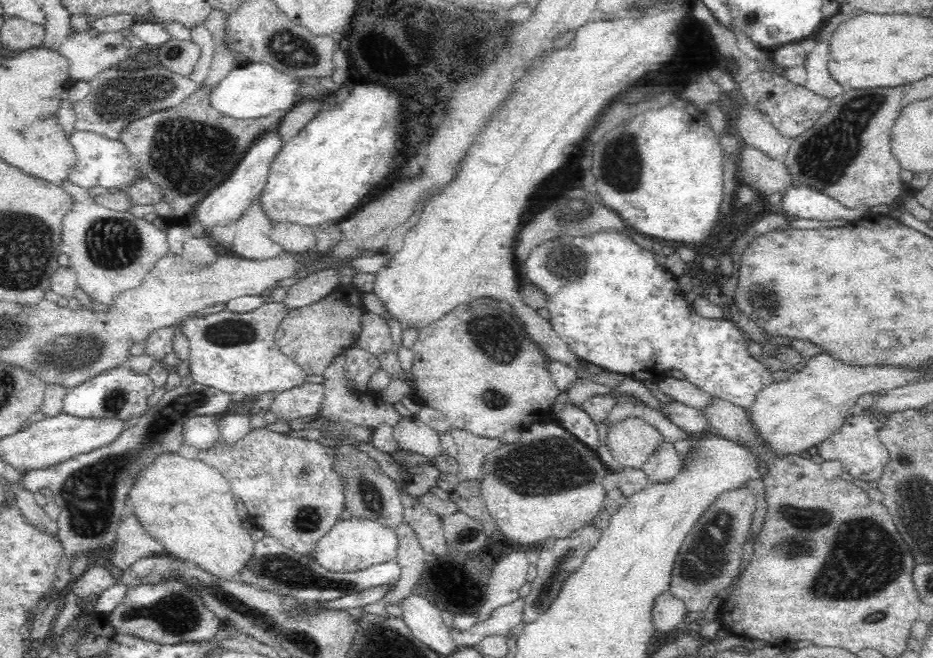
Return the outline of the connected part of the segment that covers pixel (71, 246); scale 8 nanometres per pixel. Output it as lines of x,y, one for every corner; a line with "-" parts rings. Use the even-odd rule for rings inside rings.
62,180
60,187
72,198
73,204
70,210
64,214
61,227
62,248
68,248
70,252
70,264
76,271
77,285
86,292
91,300
111,303
111,298
118,292
126,290
128,287
135,287
142,282
144,275
154,267
160,260
162,254
169,250
170,243
166,238
164,230
159,230
146,222
144,218
136,218
131,212
117,212
104,206
99,206
90,198
85,188
76,186
69,180

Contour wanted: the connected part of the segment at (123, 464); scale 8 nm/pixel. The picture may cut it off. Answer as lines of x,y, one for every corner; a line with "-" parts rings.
194,382
191,386
178,384
165,392
156,405
148,408
114,442
60,461
54,468
30,470
20,476
19,484
24,489
35,493
42,488
48,488
53,493
54,502
61,508
56,522
57,537
64,545
63,558
52,582
52,598
44,612
35,615
29,641
39,642
50,633
50,623
57,618
61,609
60,592
69,589
74,578
72,561
81,554
111,545
115,541
118,525
127,512
125,496
138,472
144,466
148,466
160,451
179,450
182,442
182,424
189,418
227,412
235,406
236,398
236,394
202,383

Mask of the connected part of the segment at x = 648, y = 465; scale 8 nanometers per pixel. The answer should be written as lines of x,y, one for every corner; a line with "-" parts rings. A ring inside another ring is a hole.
672,439
664,440
651,452
643,462
643,469
651,482
668,482
680,468
682,456
674,446

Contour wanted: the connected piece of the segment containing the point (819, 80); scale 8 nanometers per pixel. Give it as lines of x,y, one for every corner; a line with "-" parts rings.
818,42
806,58
807,80
805,87
814,94
832,101
836,96
842,96
845,88
832,80
827,69
829,45

